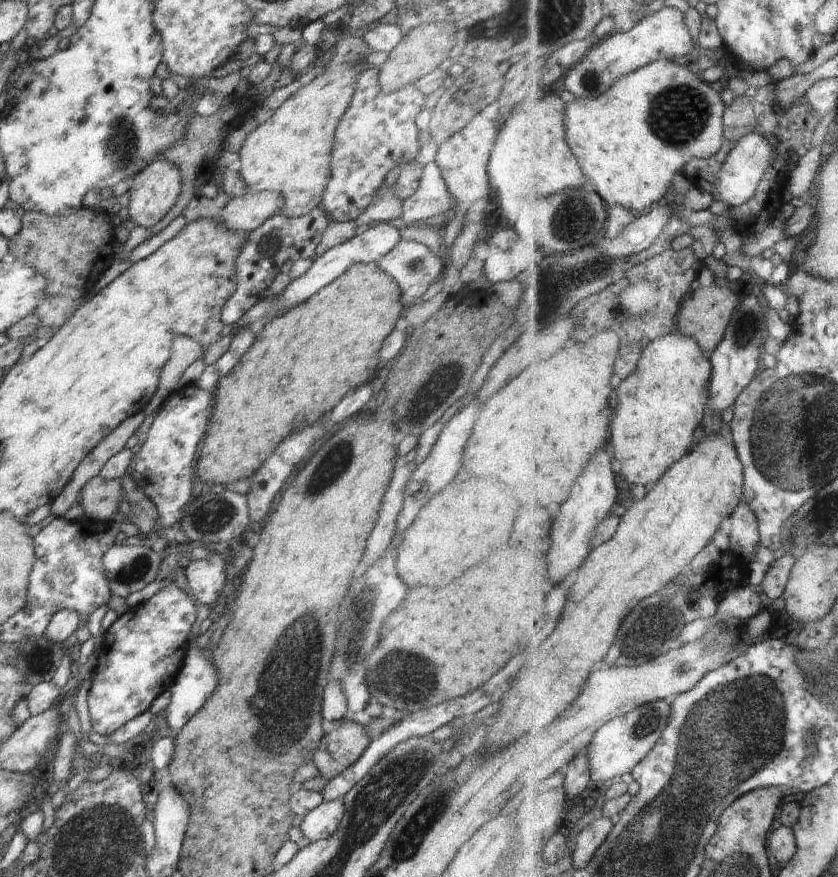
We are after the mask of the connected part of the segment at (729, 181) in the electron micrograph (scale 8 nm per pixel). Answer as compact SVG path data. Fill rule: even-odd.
M759 132L758 134L746 135L742 142L732 150L724 166L722 166L722 170L720 170L720 178L718 178L718 184L716 184L718 200L726 202L731 208L750 202L756 196L760 182L764 180L762 176L768 173L768 166L772 166L774 158L776 158L774 144L768 140L767 136L762 136Z

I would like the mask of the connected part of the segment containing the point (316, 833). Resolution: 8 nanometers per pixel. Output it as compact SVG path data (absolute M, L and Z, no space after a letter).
M342 799L332 802L322 802L313 810L310 810L299 826L301 833L307 842L318 842L330 838L342 820L345 813L344 801Z

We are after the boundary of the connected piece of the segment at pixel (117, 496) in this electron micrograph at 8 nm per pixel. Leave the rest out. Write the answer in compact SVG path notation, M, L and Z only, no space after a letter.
M98 475L84 484L79 502L88 520L113 522L124 496L121 480L108 480Z

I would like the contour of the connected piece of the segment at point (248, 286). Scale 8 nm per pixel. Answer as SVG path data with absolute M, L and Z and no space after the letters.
M319 206L310 214L298 216L298 218L288 218L278 213L253 230L244 240L244 246L236 258L236 292L222 307L223 324L233 326L239 322L246 310L250 310L256 302L264 298L266 290L270 288L270 284L274 282L274 278L278 276L280 267L286 260L310 259L315 254L329 221L327 213L322 206Z

